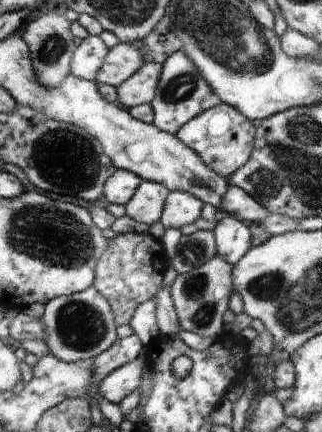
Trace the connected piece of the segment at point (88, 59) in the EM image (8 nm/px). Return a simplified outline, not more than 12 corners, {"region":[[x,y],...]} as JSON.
{"region":[[88,35],[75,47],[71,74],[95,82],[109,48]]}

